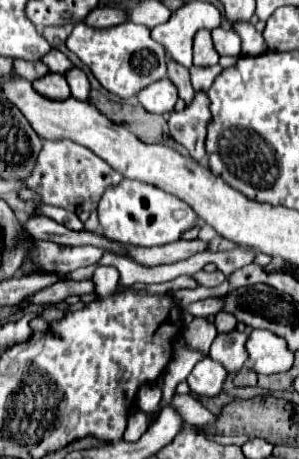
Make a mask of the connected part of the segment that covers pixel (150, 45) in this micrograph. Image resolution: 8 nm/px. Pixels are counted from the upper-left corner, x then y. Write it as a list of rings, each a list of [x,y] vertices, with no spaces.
[[[84,22],[76,24],[72,34],[66,40],[66,46],[84,62],[88,58],[88,66],[96,80],[112,94],[120,98],[136,96],[142,88],[148,84],[160,80],[166,76],[166,52],[164,46],[152,40],[150,28],[124,22],[122,26],[110,26],[110,28],[92,28]]]

